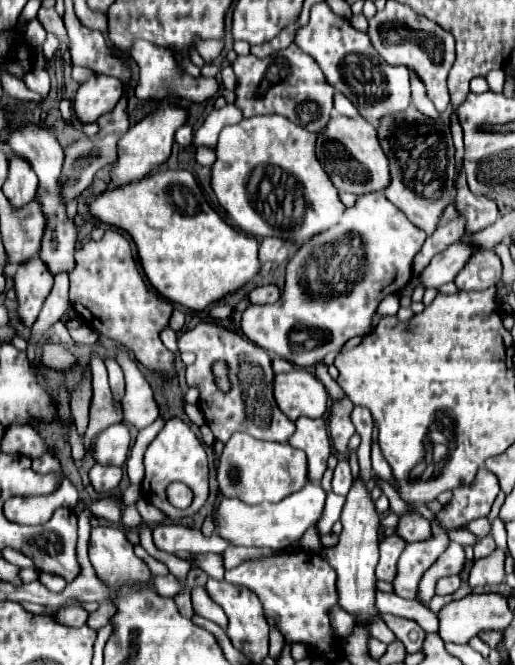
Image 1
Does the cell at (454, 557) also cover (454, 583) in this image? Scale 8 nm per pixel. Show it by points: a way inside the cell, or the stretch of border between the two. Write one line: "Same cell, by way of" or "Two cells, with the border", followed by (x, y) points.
Two cells, with the border (436, 588), (437, 582), (440, 579), (449, 576), (459, 576)

